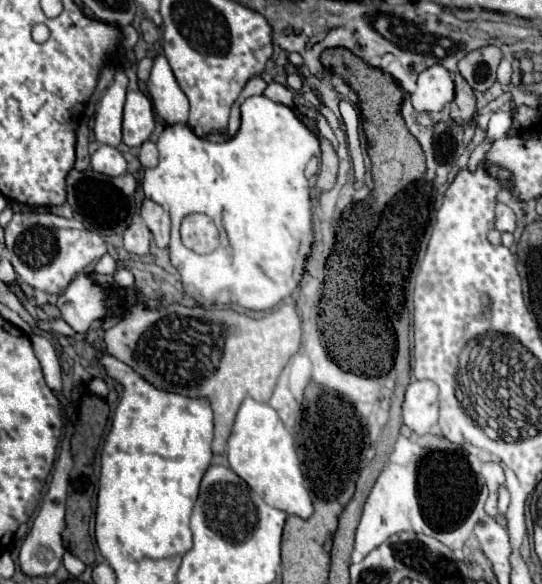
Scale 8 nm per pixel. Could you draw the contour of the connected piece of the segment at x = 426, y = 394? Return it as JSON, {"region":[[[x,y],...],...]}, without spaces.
{"region":[[[412,381],[402,405],[404,423],[418,435],[432,433],[438,421],[438,389],[432,381]]]}

